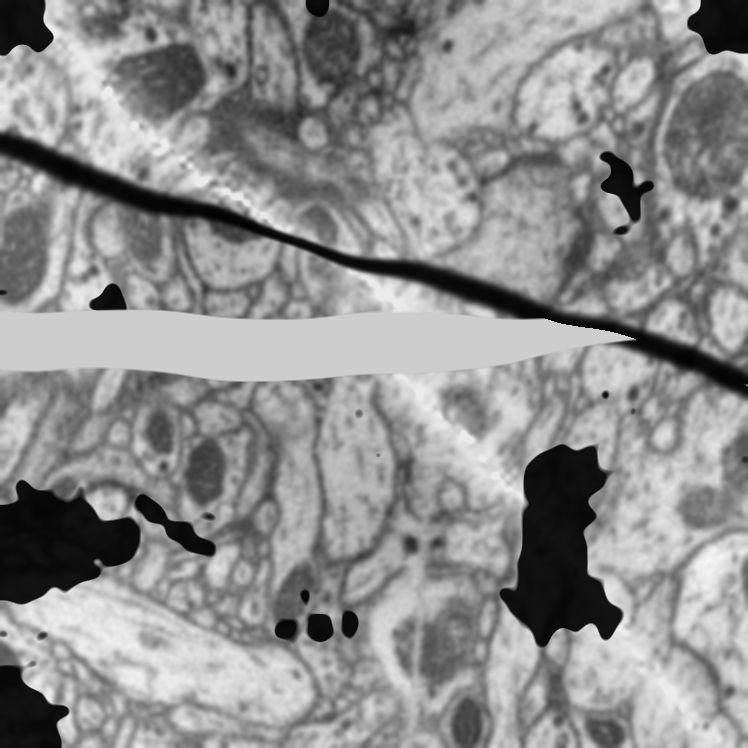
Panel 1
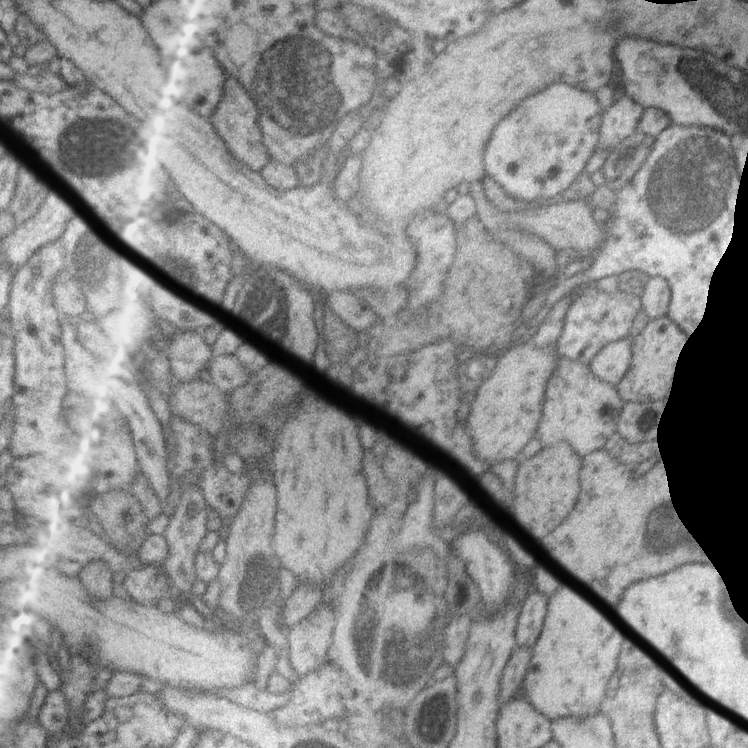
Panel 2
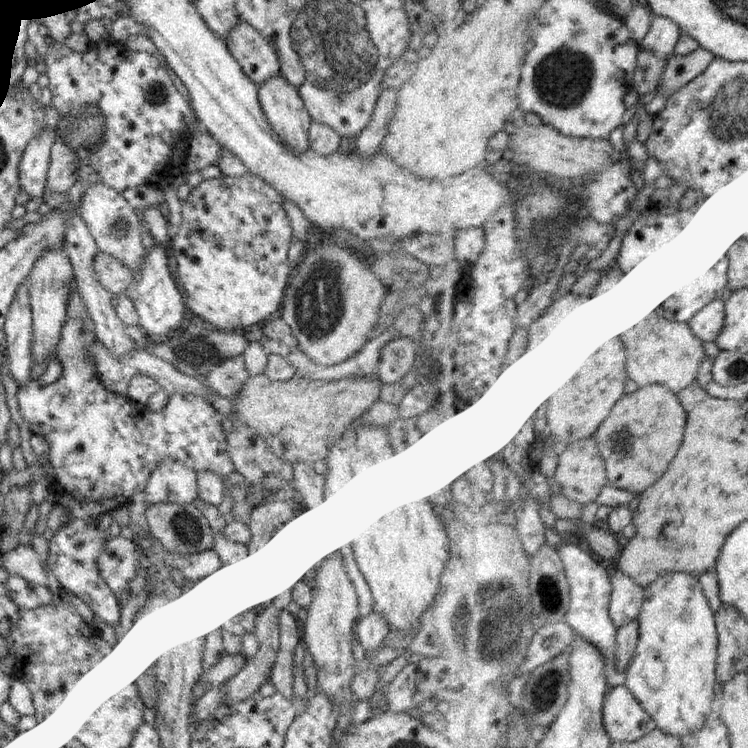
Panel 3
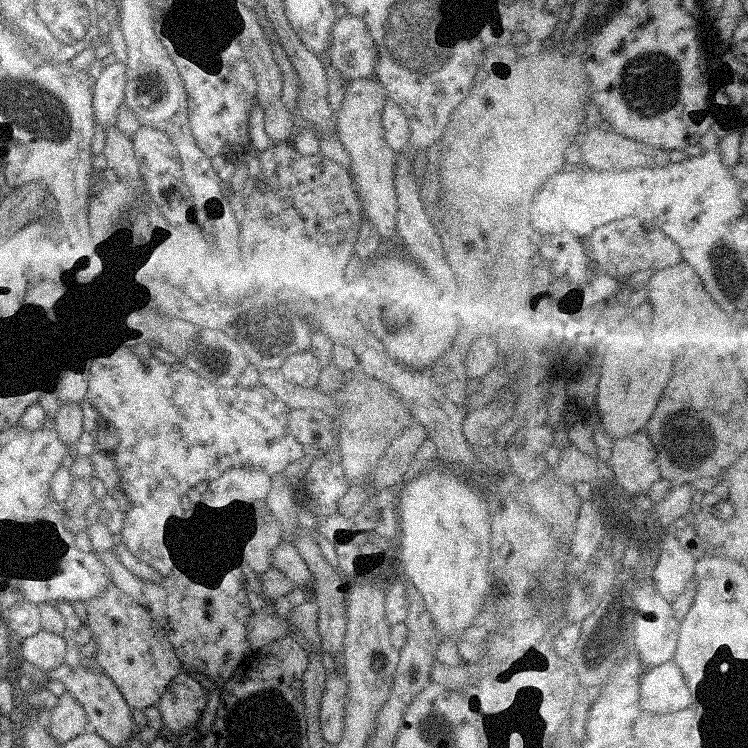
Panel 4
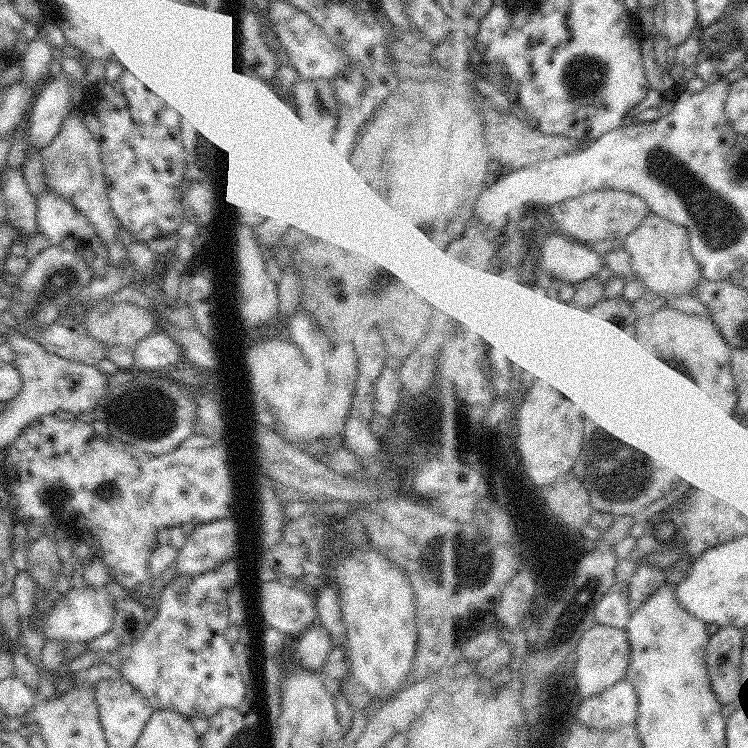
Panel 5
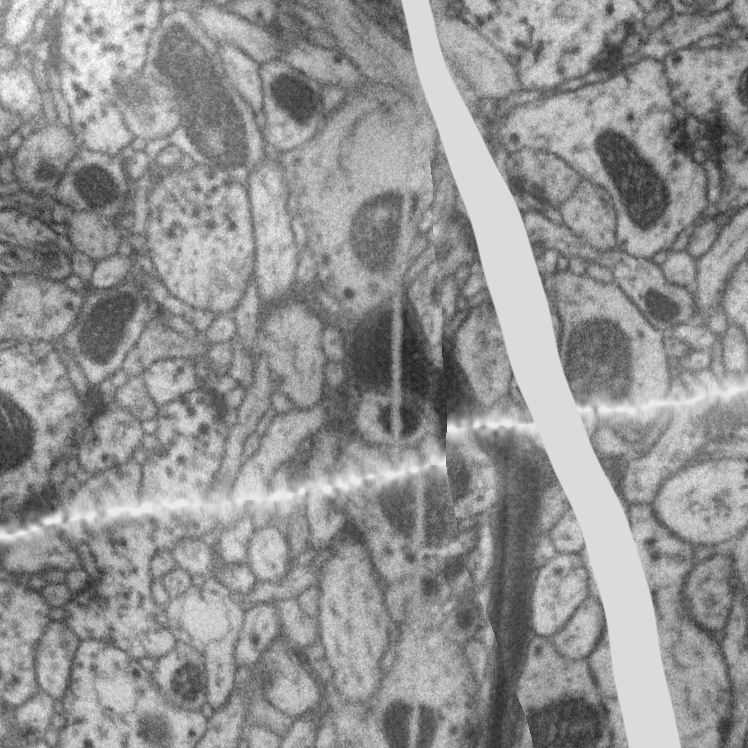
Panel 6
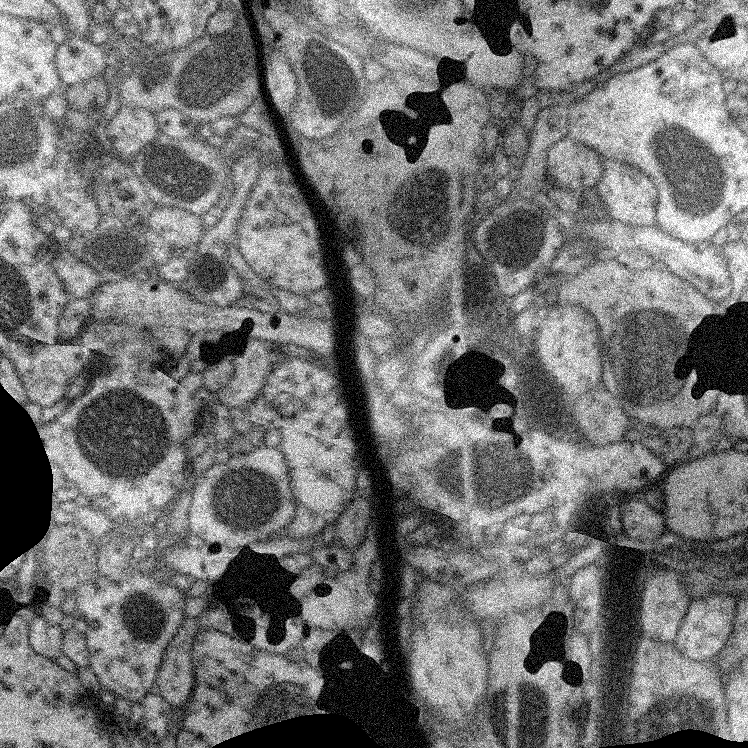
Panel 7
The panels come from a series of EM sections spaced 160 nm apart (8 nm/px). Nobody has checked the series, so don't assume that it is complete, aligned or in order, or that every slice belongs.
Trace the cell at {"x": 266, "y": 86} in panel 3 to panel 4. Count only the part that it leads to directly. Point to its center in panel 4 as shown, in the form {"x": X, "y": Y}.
{"x": 359, "y": 124}

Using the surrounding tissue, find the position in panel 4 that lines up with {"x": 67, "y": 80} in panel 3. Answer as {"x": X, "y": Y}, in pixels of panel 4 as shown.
{"x": 141, "y": 42}

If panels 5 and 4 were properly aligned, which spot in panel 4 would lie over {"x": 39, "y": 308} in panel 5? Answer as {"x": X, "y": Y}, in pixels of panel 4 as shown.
{"x": 120, "y": 222}

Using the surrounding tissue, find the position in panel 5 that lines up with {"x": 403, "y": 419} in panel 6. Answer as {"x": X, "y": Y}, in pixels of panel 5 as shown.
{"x": 459, "y": 474}

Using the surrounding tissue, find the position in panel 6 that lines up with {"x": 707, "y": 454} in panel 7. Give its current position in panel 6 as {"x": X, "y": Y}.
{"x": 681, "y": 461}

